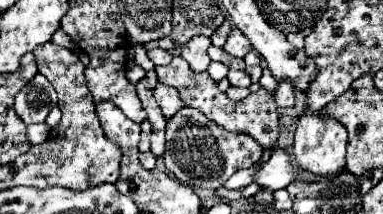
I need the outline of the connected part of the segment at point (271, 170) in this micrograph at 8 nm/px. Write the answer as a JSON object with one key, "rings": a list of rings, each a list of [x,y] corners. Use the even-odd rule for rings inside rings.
{"rings":[[[275,149],[269,163],[263,165],[263,169],[255,175],[255,183],[269,187],[273,191],[287,187],[297,177],[297,167],[293,165],[291,157],[283,149]]]}

